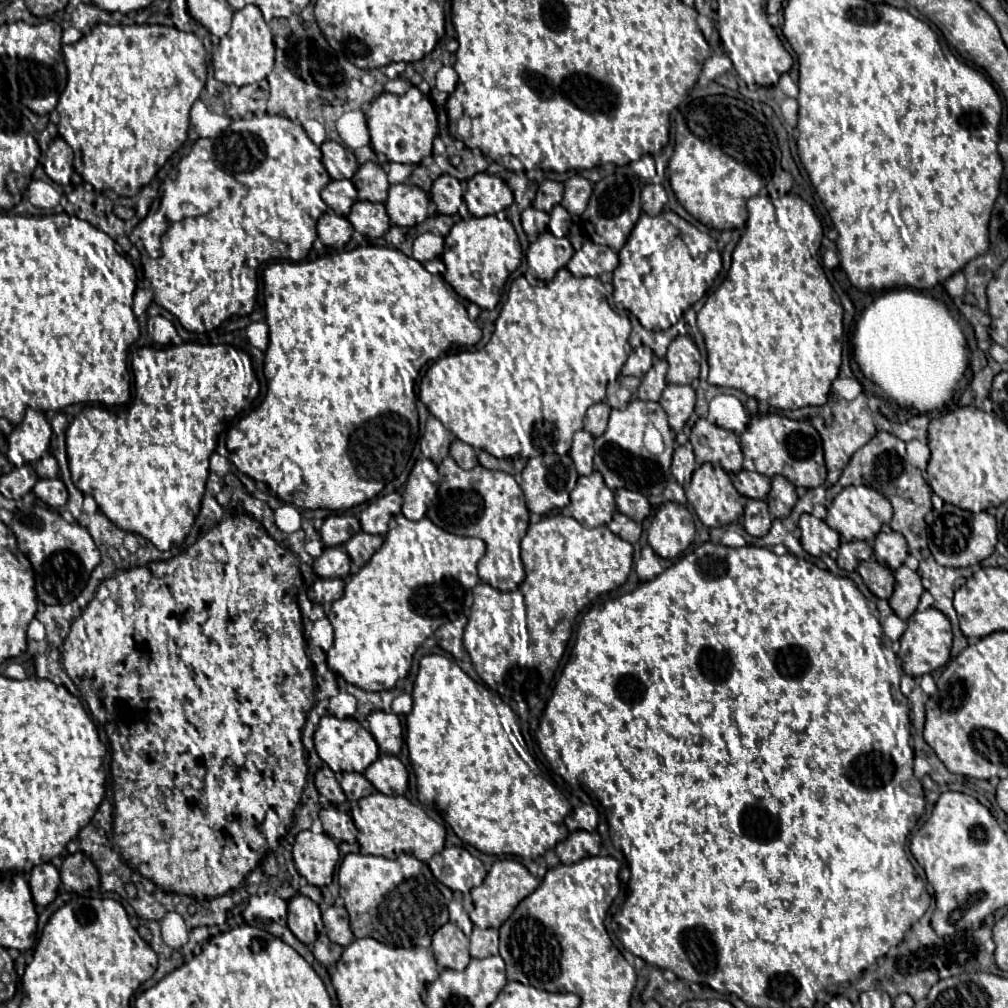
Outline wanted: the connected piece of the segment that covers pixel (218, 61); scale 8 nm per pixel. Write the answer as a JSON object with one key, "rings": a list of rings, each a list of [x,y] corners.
{"rings":[[[246,5],[240,11],[234,11],[232,29],[220,39],[212,50],[212,65],[216,79],[226,85],[248,85],[262,81],[274,67],[274,41],[270,27],[266,25],[260,9],[256,5]]]}

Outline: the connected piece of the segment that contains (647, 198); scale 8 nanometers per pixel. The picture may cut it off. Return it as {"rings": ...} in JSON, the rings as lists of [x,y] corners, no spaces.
{"rings":[[[646,185],[642,189],[642,211],[648,215],[658,215],[668,203],[666,191],[662,185]]]}

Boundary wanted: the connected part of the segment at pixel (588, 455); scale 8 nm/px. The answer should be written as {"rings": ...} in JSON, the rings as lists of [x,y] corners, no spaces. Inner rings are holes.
{"rings":[[[576,431],[572,447],[570,447],[570,457],[576,465],[578,475],[590,475],[594,471],[592,457],[594,457],[594,437],[588,431]]]}

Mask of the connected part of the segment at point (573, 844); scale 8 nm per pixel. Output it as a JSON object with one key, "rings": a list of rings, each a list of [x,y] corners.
{"rings":[[[574,831],[568,835],[568,839],[564,843],[558,843],[554,851],[560,857],[560,861],[564,865],[568,865],[568,863],[576,863],[584,857],[598,855],[600,847],[601,837],[596,831]]]}

